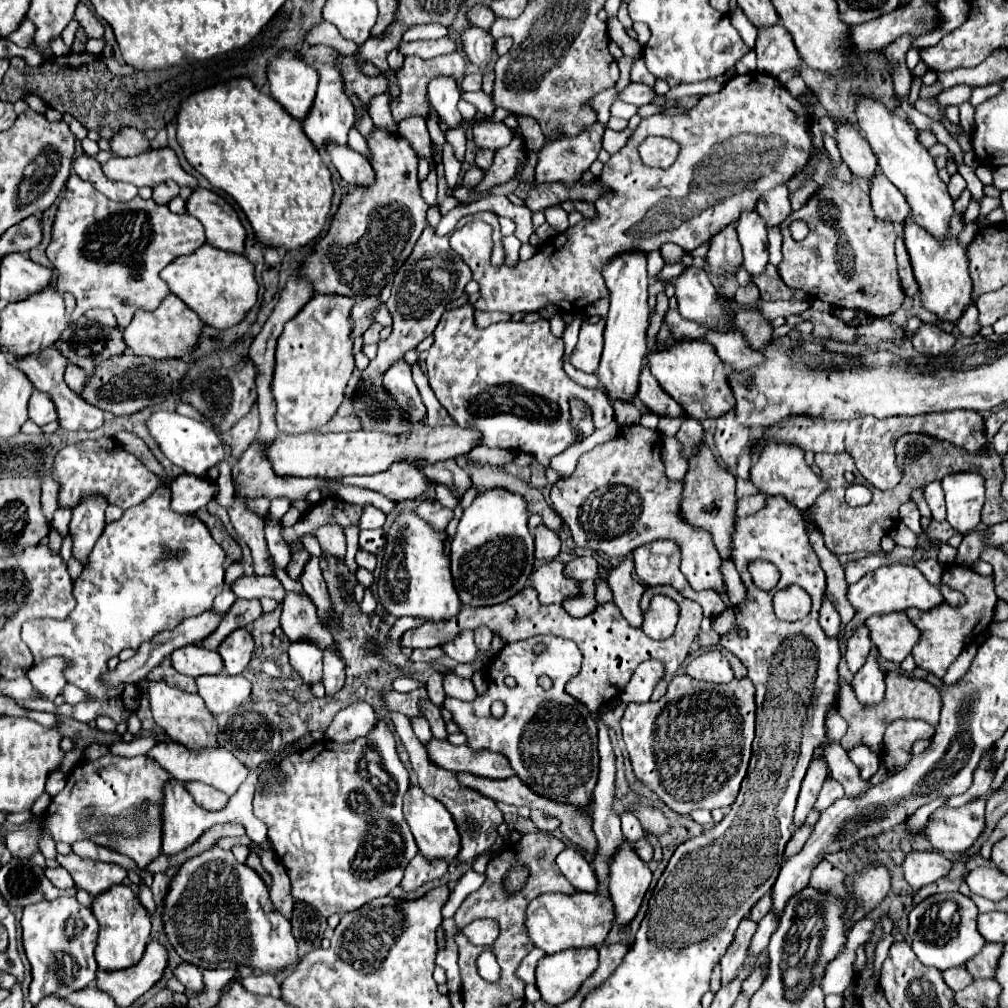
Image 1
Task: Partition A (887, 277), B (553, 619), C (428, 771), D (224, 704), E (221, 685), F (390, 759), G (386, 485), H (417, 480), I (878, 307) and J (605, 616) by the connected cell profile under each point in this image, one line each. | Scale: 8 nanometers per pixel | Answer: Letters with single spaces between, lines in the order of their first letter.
A I
B J
C
D E
F
G H

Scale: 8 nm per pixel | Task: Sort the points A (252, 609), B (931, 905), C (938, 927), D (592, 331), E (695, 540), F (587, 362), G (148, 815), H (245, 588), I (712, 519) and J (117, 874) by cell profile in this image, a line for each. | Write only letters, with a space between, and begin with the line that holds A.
A
B C
D F
E
G
H
I
J

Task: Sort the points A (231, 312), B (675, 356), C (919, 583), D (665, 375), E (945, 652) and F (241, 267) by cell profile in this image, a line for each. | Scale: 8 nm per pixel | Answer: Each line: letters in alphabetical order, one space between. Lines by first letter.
A F
B D
C
E

